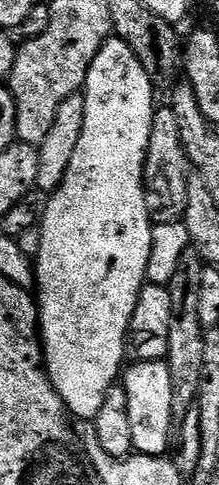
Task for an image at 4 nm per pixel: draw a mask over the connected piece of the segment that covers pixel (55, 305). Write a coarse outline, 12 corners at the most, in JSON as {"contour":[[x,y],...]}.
{"contour":[[115,35],[38,222],[48,378],[94,419],[154,218],[154,86]]}

